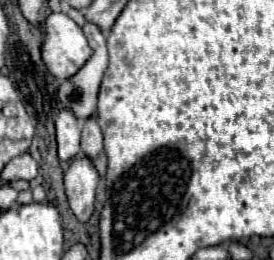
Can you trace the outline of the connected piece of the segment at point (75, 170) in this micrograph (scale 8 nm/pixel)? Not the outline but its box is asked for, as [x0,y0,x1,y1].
[65,156,101,222]

